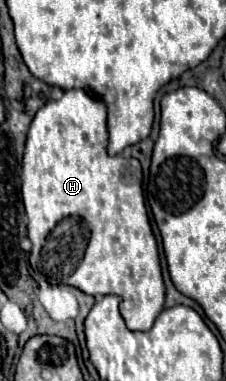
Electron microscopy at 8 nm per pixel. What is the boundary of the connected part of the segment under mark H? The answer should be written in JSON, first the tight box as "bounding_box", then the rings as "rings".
{"bounding_box":[22,89,164,331],"rings":[[[70,89],[64,91],[64,95],[60,99],[48,101],[44,107],[38,109],[30,131],[28,131],[28,139],[26,139],[26,149],[24,149],[24,161],[22,161],[22,197],[24,197],[24,207],[26,207],[26,215],[28,215],[28,237],[32,241],[32,251],[30,251],[30,267],[38,273],[44,275],[44,279],[52,285],[64,283],[64,285],[72,285],[78,287],[80,291],[84,291],[86,295],[120,295],[122,303],[120,303],[120,313],[126,321],[126,327],[132,331],[148,331],[154,323],[154,319],[158,317],[158,313],[164,307],[164,281],[162,281],[162,269],[160,269],[160,257],[158,257],[158,245],[156,245],[156,237],[152,233],[150,227],[150,219],[148,219],[148,211],[144,205],[144,195],[142,195],[142,185],[138,181],[128,183],[126,179],[130,177],[126,167],[128,161],[120,155],[110,157],[106,153],[106,145],[108,145],[108,131],[106,131],[106,105],[104,101],[96,99],[94,95],[86,93],[84,89]]]}

